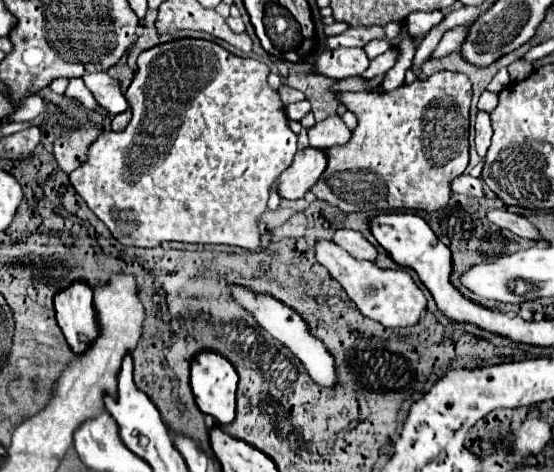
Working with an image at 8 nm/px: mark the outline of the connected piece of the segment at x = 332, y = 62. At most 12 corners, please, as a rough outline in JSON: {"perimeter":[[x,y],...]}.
{"perimeter":[[363,48],[325,50],[315,60],[329,78],[361,76]]}

